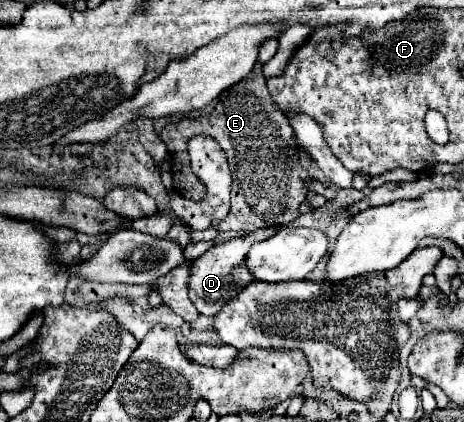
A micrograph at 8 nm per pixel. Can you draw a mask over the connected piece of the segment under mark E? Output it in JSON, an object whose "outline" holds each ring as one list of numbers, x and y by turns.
{"outline":[[255,63,245,79,223,91,217,97,217,105,209,115,169,123,159,135,169,149,175,191,191,201,201,201,199,181,191,173,187,161,187,141,195,135,207,135,219,141,219,145,227,153,229,167,233,171,231,211,225,219,213,220,211,227,222,232,249,233,271,225,285,227,301,215,299,205,307,197,303,183,309,181,309,175,299,165,299,153,287,117,271,101,261,63]]}

